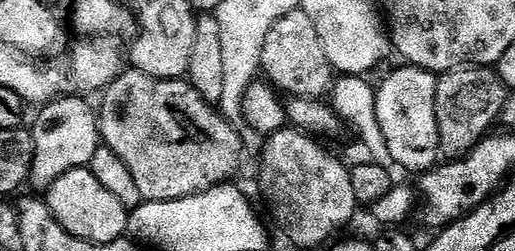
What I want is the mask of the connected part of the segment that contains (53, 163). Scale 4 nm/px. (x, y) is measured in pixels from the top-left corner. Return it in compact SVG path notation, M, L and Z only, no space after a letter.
M59 96L53 102L45 103L34 118L32 137L34 158L30 161L29 181L34 182L38 192L45 192L64 172L89 167L92 156L96 156L100 145L98 115L95 107L89 106L82 96Z

